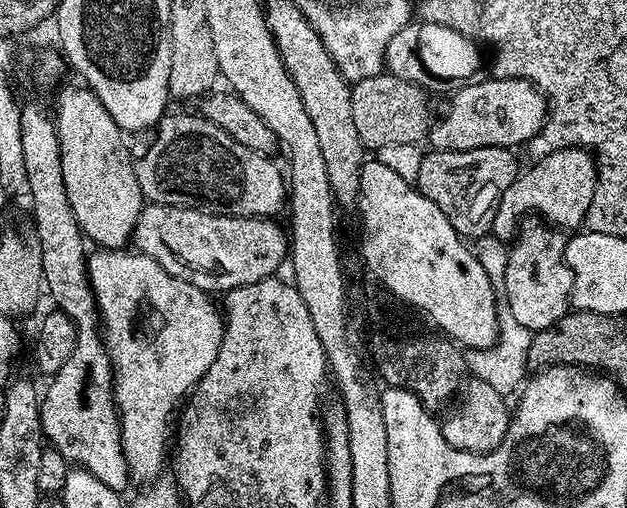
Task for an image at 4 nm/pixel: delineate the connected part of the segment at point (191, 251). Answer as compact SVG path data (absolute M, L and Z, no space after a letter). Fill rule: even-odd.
M145 204L134 226L133 244L164 270L212 295L271 278L289 254L289 240L268 217L222 215L201 208Z

